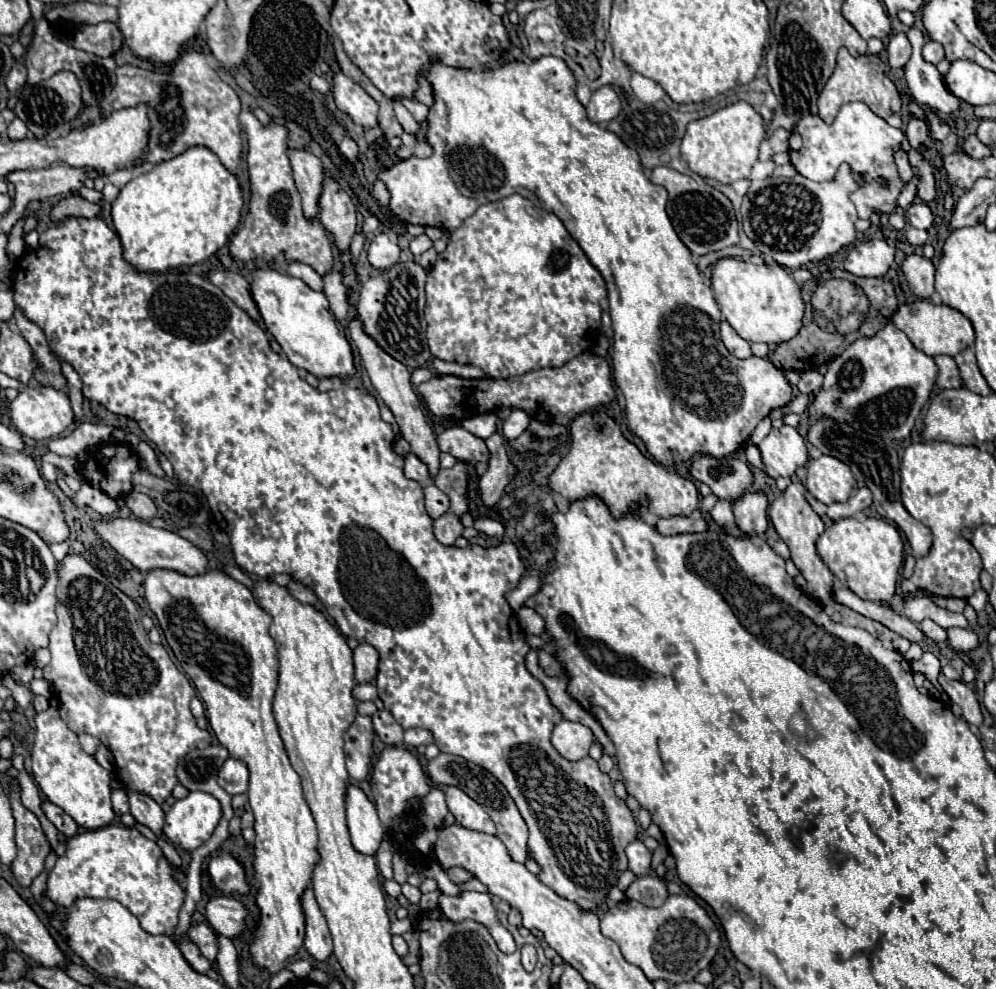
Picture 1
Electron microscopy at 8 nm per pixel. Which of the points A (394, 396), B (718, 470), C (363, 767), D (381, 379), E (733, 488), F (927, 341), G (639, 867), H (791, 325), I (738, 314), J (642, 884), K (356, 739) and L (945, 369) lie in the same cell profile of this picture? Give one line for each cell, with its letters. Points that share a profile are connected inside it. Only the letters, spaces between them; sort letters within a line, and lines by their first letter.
A D
B E
C K
F
G
H I
J
L

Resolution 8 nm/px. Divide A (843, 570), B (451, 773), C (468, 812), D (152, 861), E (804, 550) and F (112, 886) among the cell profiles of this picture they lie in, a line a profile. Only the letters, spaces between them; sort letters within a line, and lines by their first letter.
A
B
C
D F
E

